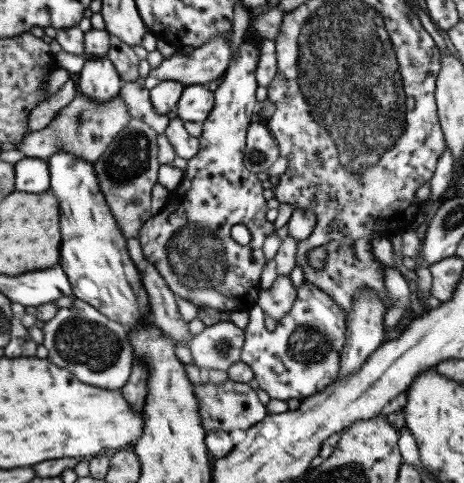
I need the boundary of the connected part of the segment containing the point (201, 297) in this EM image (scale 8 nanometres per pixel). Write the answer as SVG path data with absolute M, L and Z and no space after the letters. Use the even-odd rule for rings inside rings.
M248 37L239 50L231 57L227 70L224 71L219 87L214 91L214 106L209 117L203 121L199 136L200 152L190 158L184 170L180 186L169 193L166 206L158 214L152 215L140 229L140 241L145 261L150 261L162 275L169 289L186 298L200 308L215 308L221 312L249 311L257 304L260 287L260 274L266 259L262 253L262 244L275 230L274 222L266 219L267 200L262 195L262 181L256 174L246 170L243 160L246 154L247 130L256 119L260 102L256 99L256 78L260 41ZM234 224L244 224L250 230L251 240L245 246L232 239L230 228Z

